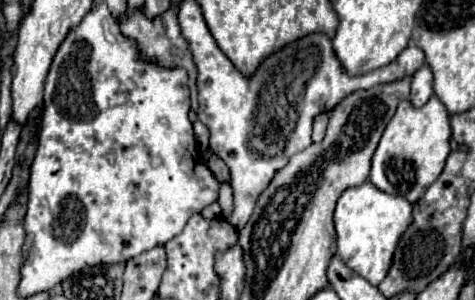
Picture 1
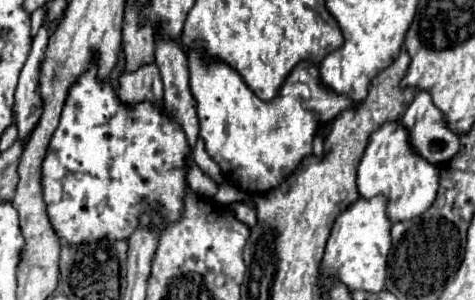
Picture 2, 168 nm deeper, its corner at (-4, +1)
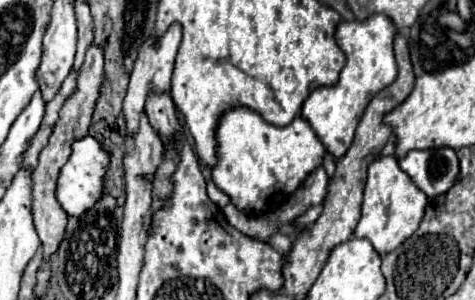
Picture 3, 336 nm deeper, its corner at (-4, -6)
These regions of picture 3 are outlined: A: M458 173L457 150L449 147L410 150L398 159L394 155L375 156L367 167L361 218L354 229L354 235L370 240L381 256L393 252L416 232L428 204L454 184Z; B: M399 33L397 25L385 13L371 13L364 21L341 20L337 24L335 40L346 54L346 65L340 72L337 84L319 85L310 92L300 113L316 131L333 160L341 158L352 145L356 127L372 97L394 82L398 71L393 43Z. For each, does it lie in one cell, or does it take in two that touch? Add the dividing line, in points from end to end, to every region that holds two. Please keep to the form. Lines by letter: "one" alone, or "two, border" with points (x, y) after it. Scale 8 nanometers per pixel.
A: two, border (397, 159), (398, 166), (430, 201)
B: one

